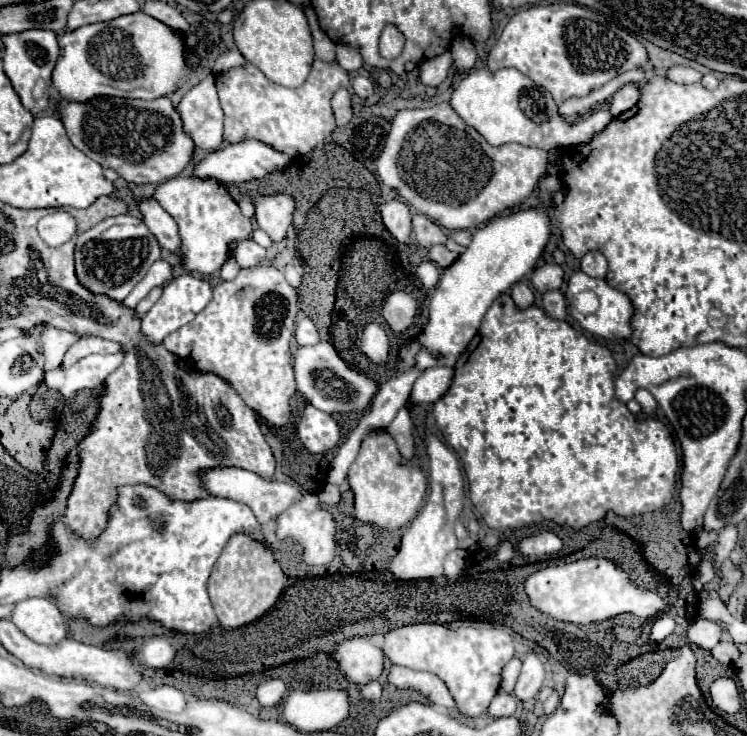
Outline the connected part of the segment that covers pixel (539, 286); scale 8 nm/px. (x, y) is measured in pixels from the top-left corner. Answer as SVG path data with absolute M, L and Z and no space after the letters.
M543 264L531 274L531 284L537 292L559 290L563 284L563 270L557 264Z

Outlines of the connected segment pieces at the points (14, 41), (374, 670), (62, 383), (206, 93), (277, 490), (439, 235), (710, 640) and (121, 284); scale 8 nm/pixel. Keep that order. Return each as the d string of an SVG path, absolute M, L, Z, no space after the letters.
M25 30L17 34L3 36L5 54L3 54L3 68L9 76L13 88L17 90L23 106L33 114L39 114L49 104L51 92L51 72L59 58L59 44L57 36L51 30Z
M351 638L339 644L333 658L351 682L367 684L381 676L385 654L369 638Z
M123 352L117 354L91 354L75 362L69 370L55 368L45 374L45 386L51 392L57 392L63 400L73 400L81 392L99 388L105 378L117 370L123 362Z
M209 74L193 86L177 106L183 130L201 150L217 150L223 142L223 110L217 100L215 80L213 74Z
M213 468L213 470L203 470L199 474L199 480L201 480L201 488L205 488L211 496L219 496L219 498L231 498L231 500L237 500L237 502L243 502L247 504L257 520L261 522L269 542L273 544L279 544L277 538L275 538L275 516L283 510L287 510L293 502L301 500L301 492L291 486L291 484L285 484L285 482L279 482L279 480L265 480L261 476L257 476L255 472L249 472L249 470L243 470L243 468Z
M423 214L413 216L413 232L417 242L425 248L431 248L435 244L445 244L445 232Z
M695 620L689 630L687 630L687 636L693 644L705 648L705 650L711 650L713 646L719 644L721 640L721 634L723 634L723 626L717 624L717 622L707 622L707 620Z
M129 214L107 218L93 226L91 230L79 234L75 246L75 270L77 278L91 292L107 294L113 300L125 300L127 294L141 282L149 266L159 260L161 246L157 238L149 232L143 220Z

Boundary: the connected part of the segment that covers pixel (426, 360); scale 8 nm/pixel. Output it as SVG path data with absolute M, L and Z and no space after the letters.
M419 350L417 356L415 356L415 368L417 370L427 370L431 366L437 366L437 360L427 350Z

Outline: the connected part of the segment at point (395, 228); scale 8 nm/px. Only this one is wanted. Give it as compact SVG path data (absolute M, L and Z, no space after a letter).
M387 200L379 206L381 220L387 228L387 232L401 244L409 242L411 236L411 212L409 206L401 200Z

